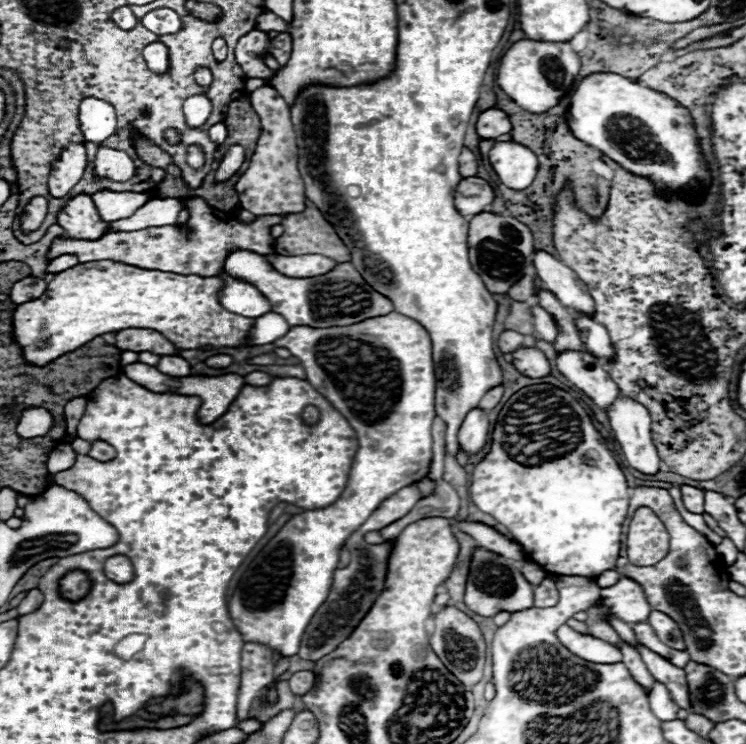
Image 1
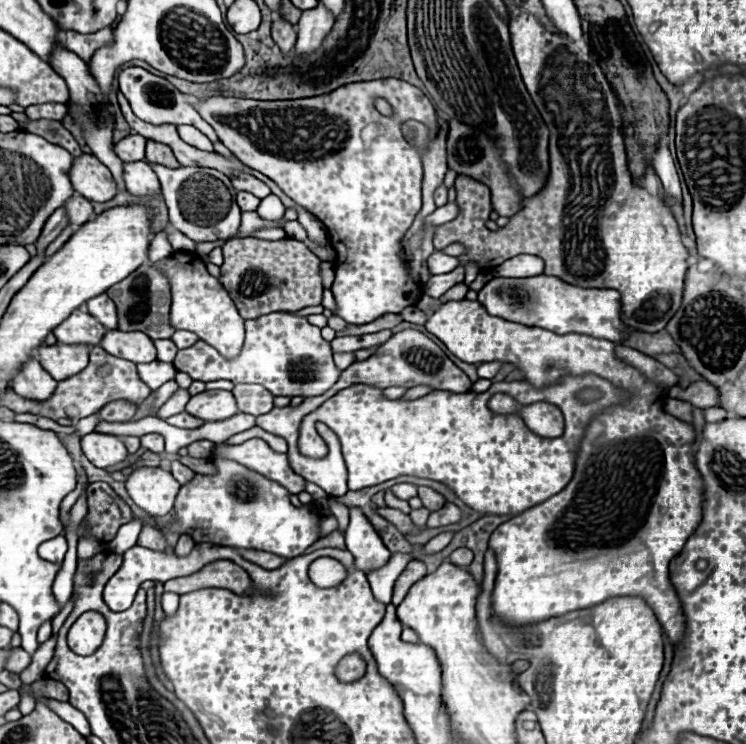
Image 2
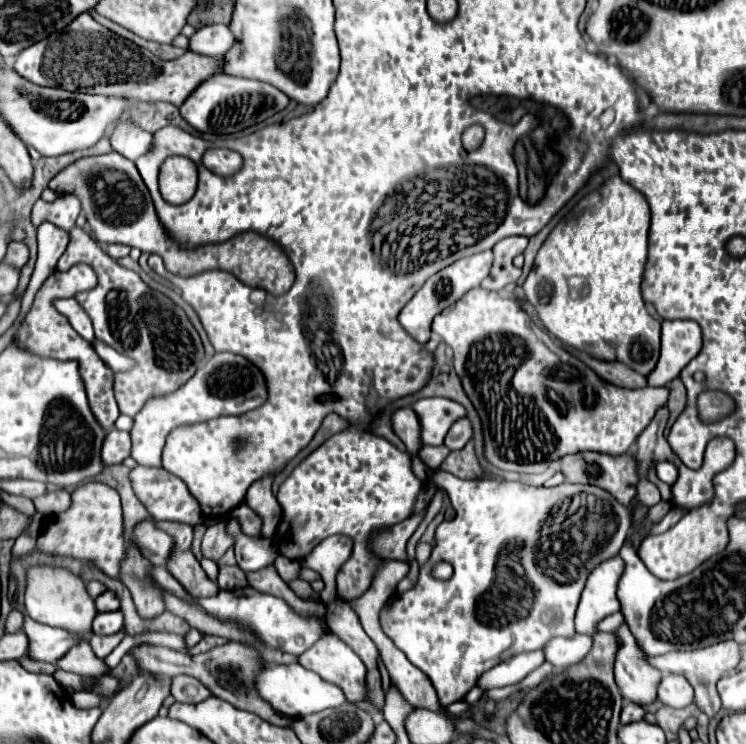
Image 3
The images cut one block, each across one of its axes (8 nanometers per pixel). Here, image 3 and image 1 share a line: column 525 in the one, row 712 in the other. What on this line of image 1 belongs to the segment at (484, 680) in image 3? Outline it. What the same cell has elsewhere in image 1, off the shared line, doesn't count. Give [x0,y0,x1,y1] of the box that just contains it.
[648,680,680,722]

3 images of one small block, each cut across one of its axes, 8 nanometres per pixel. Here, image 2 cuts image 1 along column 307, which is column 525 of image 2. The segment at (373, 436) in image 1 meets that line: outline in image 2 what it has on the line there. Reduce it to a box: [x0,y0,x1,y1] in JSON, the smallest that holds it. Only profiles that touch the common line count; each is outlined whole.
[426,300,704,644]

